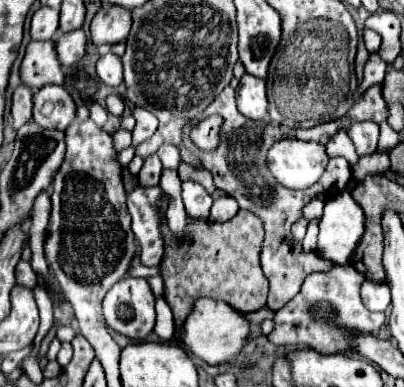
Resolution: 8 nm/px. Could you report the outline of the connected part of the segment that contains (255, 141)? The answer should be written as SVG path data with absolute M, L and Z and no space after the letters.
M226 87L214 99L212 115L220 115L224 119L224 123L220 127L220 145L218 145L218 149L210 151L210 153L204 153L196 145L192 145L192 141L190 141L190 149L192 149L192 153L196 153L202 159L202 165L212 173L214 185L218 189L222 189L226 195L236 199L240 209L250 209L256 217L262 219L264 229L266 229L266 237L264 237L264 243L262 243L260 265L262 265L264 275L270 281L268 307L272 311L276 311L276 295L282 297L284 301L290 301L294 295L298 295L306 275L316 273L316 271L324 271L324 269L328 271L328 269L334 267L332 261L320 257L316 251L304 253L302 243L292 240L291 227L296 219L302 217L304 203L308 203L310 199L318 197L318 195L334 197L336 193L340 193L350 183L350 179L352 179L350 165L348 165L346 159L336 157L336 159L330 159L330 163L326 167L326 173L310 189L294 191L294 189L278 187L274 177L266 169L266 151L270 149L270 145L274 141L282 139L284 133L280 131L280 135L278 135L276 133L278 129L272 129L270 123L252 121L252 119L242 117L240 111L236 109L234 89L232 87Z

